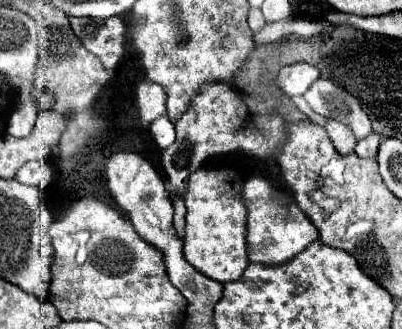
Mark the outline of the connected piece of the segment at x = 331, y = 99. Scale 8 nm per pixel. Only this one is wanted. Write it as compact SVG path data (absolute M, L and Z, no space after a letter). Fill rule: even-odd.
M318 79L310 91L304 95L304 99L310 103L310 107L326 117L336 119L352 129L354 137L360 141L372 133L372 123L368 115L362 111L356 97L352 97L348 91L336 87L328 79Z

